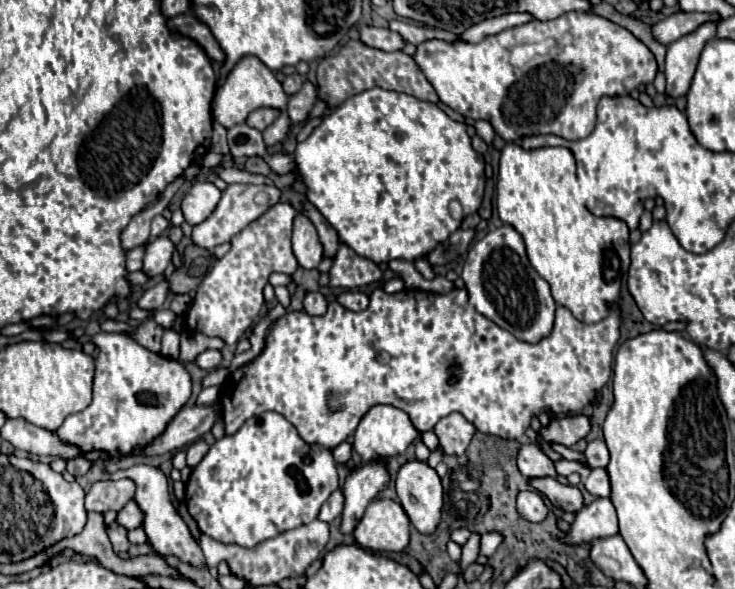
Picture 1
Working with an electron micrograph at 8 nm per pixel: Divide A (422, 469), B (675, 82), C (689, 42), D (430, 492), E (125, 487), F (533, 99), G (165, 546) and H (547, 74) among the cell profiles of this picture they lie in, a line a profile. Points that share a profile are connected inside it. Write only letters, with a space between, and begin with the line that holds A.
A D
B C
E
F H
G

